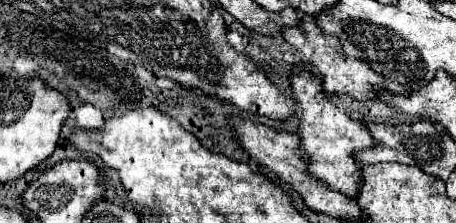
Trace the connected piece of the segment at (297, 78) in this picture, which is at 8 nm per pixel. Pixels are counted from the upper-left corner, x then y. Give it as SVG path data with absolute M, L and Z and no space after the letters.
M310 72L292 74L292 90L302 110L302 126L298 136L302 140L302 154L310 158L310 174L314 174L318 180L324 180L332 190L348 194L350 198L358 198L362 168L354 158L354 152L374 146L370 130L360 120L350 118L342 108L330 102L322 88L322 80L314 78Z

